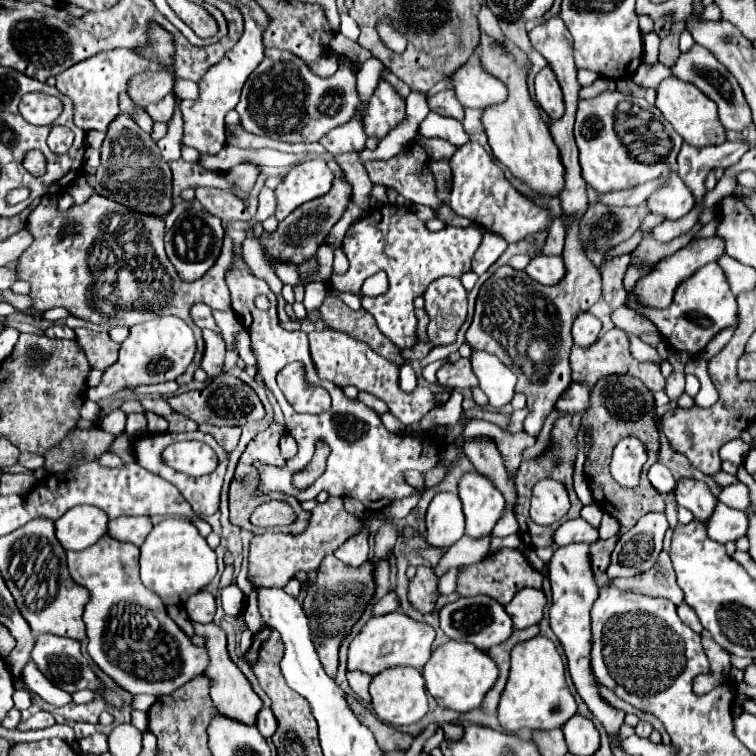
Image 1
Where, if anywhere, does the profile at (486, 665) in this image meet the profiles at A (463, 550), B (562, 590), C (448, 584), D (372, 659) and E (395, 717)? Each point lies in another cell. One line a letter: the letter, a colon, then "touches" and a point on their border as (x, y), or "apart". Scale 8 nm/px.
A: apart
B: apart
C: apart
D: touches (427, 660)
E: touches (423, 680)

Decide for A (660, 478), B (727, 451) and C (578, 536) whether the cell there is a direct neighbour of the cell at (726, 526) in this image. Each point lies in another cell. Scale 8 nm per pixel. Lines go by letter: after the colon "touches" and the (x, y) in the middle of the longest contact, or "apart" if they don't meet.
A: apart
B: apart
C: apart

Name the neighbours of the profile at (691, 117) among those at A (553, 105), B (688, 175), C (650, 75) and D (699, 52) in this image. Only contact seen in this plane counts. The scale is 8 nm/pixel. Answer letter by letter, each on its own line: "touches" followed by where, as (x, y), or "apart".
A: apart
B: touches (703, 146)
C: touches (663, 80)
D: touches (707, 96)

